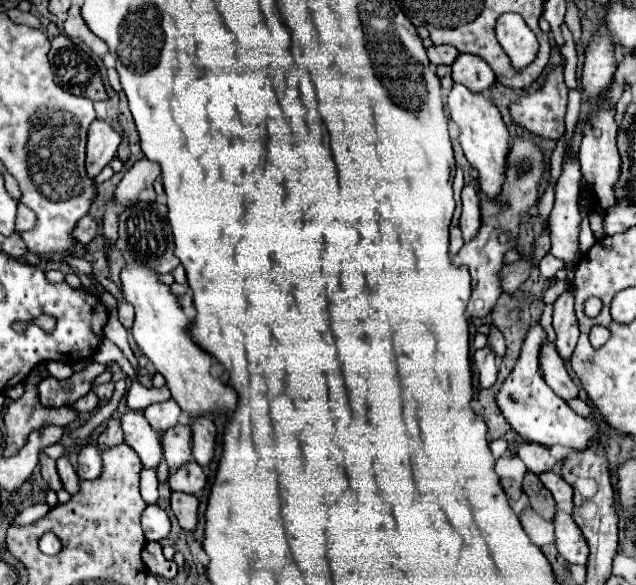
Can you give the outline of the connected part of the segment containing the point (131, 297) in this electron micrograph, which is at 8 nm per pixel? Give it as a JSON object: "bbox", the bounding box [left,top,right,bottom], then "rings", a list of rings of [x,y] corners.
{"bbox":[122,263,236,417],"rings":[[[132,263],[128,265],[122,275],[122,289],[126,301],[130,301],[136,309],[136,319],[132,325],[132,335],[136,345],[142,353],[154,363],[156,371],[164,375],[166,385],[172,393],[172,399],[186,411],[190,417],[204,415],[204,413],[230,413],[236,407],[236,393],[232,387],[224,385],[220,379],[212,377],[212,357],[204,353],[186,333],[190,321],[182,313],[178,299],[172,295],[168,285],[158,281],[158,275],[150,269]]]}

